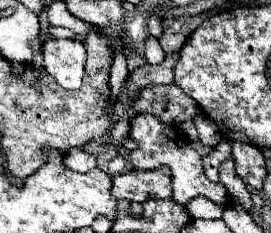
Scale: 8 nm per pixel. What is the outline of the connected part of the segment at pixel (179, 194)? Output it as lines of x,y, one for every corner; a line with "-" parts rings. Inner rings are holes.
138,114
130,120
130,138
138,144
138,148
130,152
132,170
144,172
144,170
168,166
172,172
172,180
174,180
174,194
172,194
174,202
184,206
194,196
206,196
222,208
228,206
230,194
228,194
226,186
222,182
210,182
204,176
200,154
190,146
190,142
186,140
186,136
180,130
176,130
174,126
166,126
164,122
158,122
158,118
154,118
154,114

